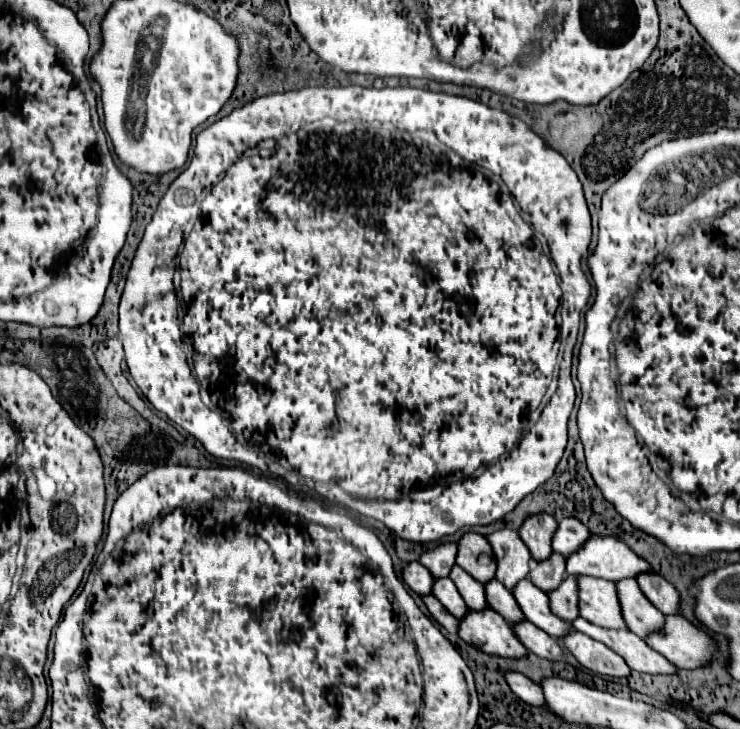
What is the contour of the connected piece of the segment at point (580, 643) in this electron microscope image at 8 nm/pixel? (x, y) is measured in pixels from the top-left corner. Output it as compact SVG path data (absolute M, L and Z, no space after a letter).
M571 632L571 636L565 636L565 646L579 660L579 664L601 676L625 678L631 674L631 668L619 654L611 652L597 640L589 640L589 636L581 632Z

